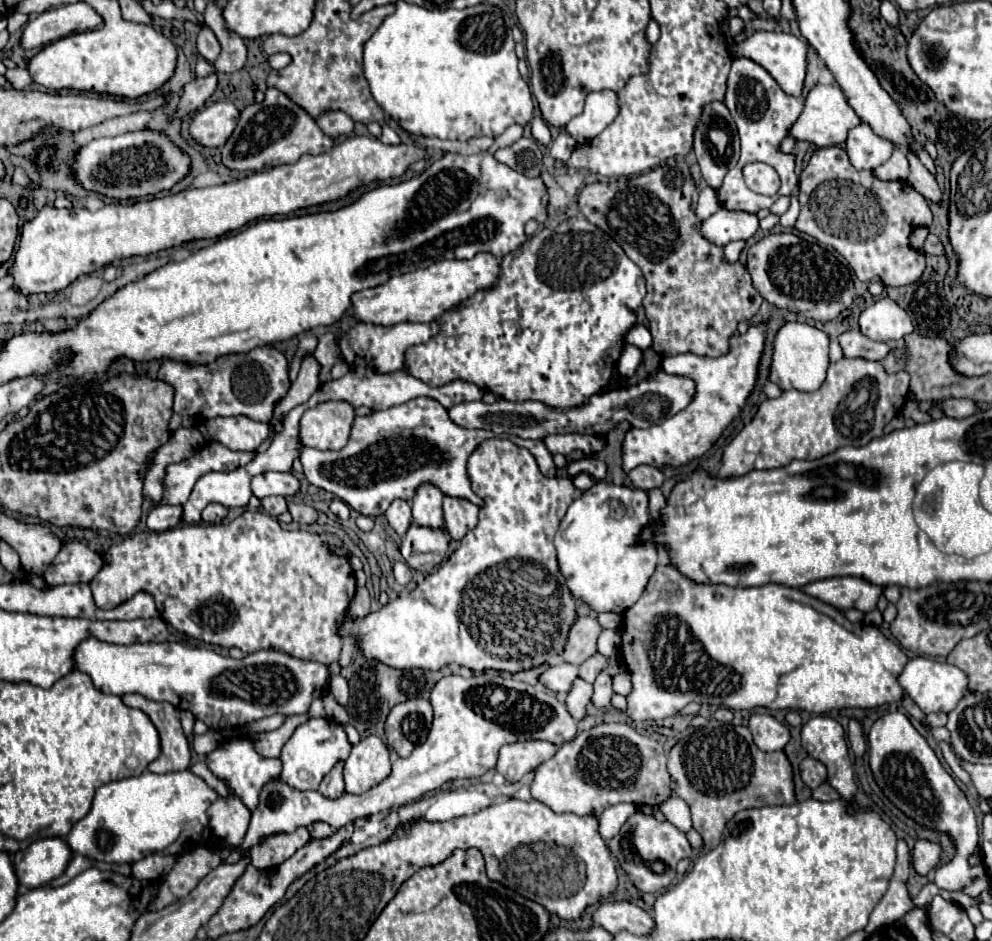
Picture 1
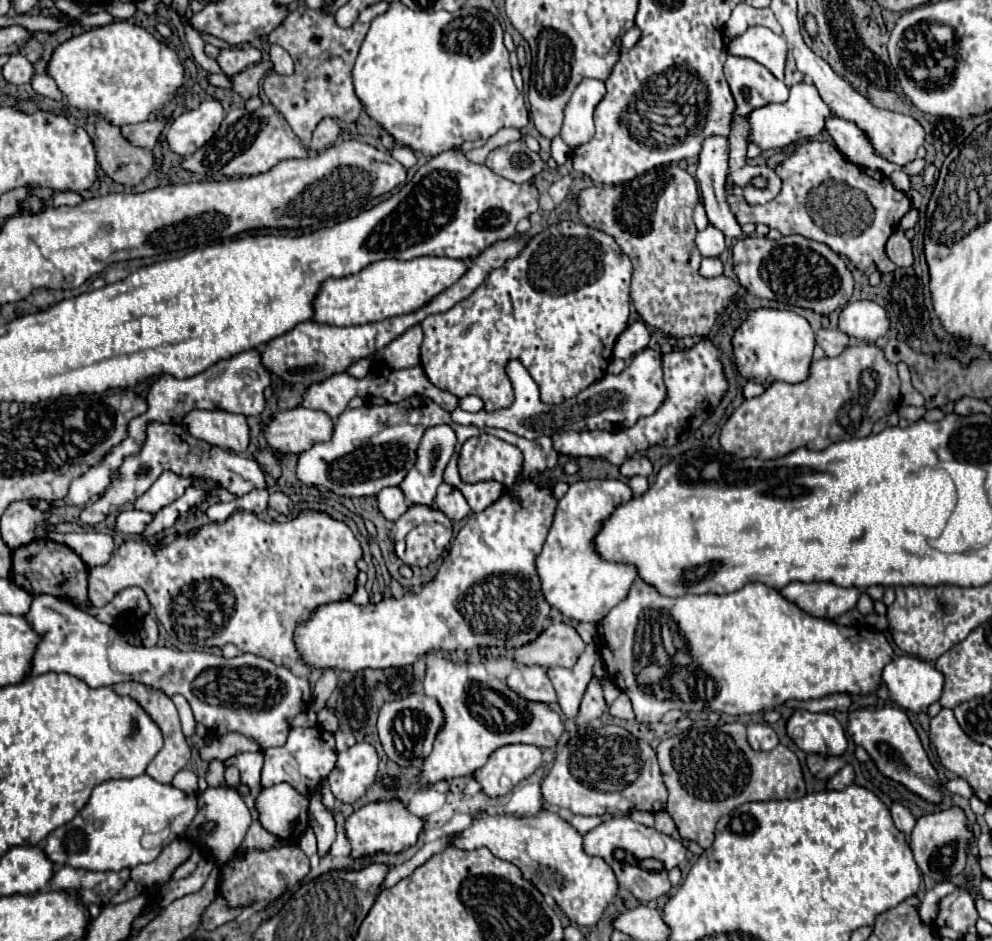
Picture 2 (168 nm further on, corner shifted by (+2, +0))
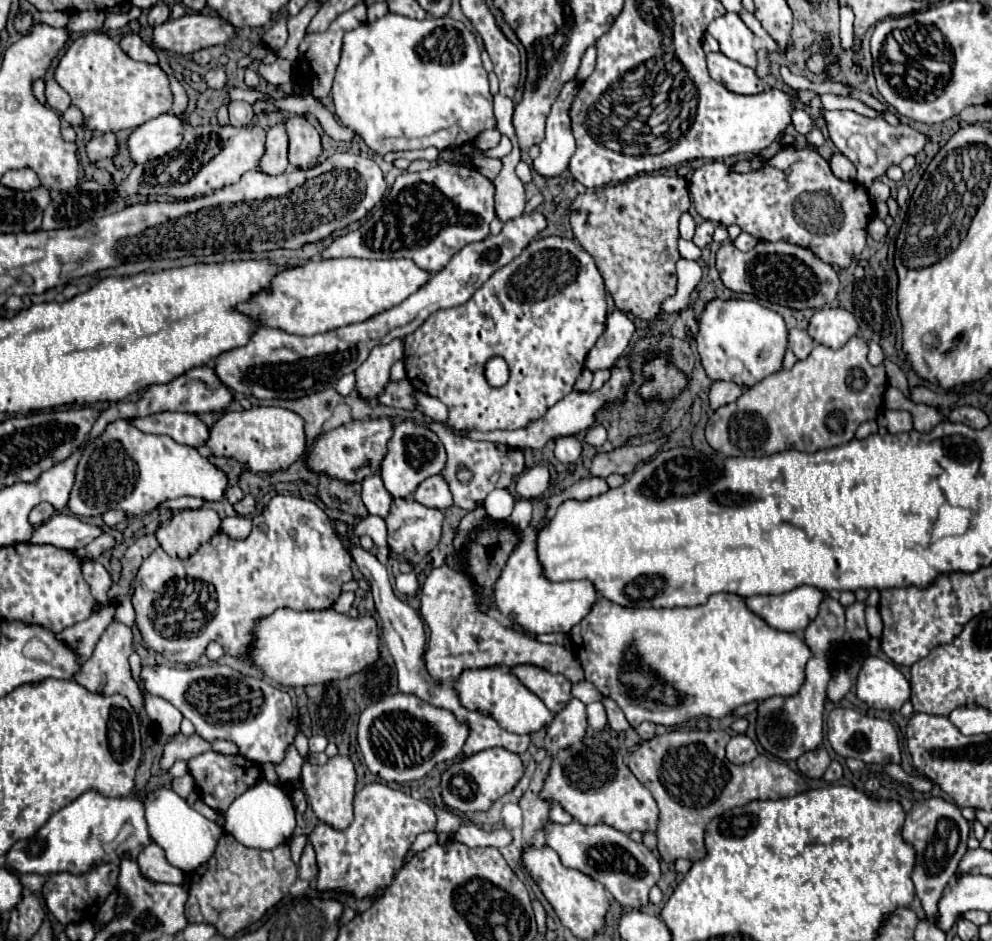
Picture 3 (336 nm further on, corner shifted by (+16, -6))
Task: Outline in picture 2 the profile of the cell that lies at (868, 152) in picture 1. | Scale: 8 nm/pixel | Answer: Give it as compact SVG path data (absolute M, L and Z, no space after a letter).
M830 117L830 119L826 119L826 131L834 139L838 151L848 161L862 165L862 167L882 171L884 175L890 175L896 169L894 163L888 163L884 157L874 153L868 137L854 123L840 119L840 117Z

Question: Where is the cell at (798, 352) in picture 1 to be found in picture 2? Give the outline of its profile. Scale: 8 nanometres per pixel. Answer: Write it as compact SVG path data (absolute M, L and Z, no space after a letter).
M750 309L746 319L732 333L732 353L738 373L762 385L772 385L776 381L784 383L800 383L810 373L812 351L816 335L810 323L794 311L782 309Z

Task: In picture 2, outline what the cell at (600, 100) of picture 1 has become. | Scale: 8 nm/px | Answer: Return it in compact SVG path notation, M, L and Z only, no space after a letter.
M584 79L570 97L564 111L564 125L560 131L562 141L574 149L582 143L588 143L594 137L594 107L604 97L604 81L600 79Z

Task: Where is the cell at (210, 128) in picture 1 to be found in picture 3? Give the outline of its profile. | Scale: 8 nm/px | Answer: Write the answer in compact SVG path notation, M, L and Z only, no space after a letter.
M164 113L140 125L128 139L130 155L136 163L146 163L180 147L184 139L184 121L176 115Z

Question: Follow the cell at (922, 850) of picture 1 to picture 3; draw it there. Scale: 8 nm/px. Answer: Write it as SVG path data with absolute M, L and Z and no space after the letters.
M930 797L912 805L906 813L902 837L916 851L916 865L912 871L912 881L916 887L916 895L922 901L928 921L936 923L938 917L938 901L946 889L946 885L956 877L958 863L962 855L968 851L966 841L970 835L970 823L960 815L960 809L940 797Z

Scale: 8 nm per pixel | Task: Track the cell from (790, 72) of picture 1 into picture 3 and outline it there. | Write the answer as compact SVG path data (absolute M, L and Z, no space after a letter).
M726 13L708 25L708 33L720 43L720 53L756 69L758 51L754 49L754 33L744 25L738 13Z

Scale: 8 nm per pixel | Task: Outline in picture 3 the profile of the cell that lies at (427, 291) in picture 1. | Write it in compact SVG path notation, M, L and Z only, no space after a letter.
M310 259L306 265L284 269L272 281L272 287L260 291L252 301L238 305L242 313L258 317L260 325L276 327L292 335L318 335L352 323L362 323L386 309L400 305L430 281L432 273L420 269L412 259Z

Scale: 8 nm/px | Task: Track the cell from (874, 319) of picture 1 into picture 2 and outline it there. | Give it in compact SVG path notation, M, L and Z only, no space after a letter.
M854 301L842 309L838 327L854 341L874 343L890 329L890 321L886 317L886 311L878 303Z

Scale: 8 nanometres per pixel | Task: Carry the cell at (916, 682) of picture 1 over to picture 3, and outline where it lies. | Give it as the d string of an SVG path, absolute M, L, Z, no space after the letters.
M866 657L858 673L856 695L880 711L900 711L910 699L910 683L890 661Z

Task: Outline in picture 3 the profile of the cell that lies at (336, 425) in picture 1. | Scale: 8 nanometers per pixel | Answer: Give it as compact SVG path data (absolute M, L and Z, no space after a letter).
M252 407L248 411L228 411L210 429L206 445L214 455L234 457L254 473L276 473L288 469L306 451L304 419L282 407Z

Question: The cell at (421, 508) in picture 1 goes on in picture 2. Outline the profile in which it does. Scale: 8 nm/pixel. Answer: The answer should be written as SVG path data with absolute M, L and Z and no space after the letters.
M436 425L424 431L422 443L418 445L418 459L400 483L410 503L432 505L436 489L442 483L444 467L454 453L454 445L456 435L450 425Z

